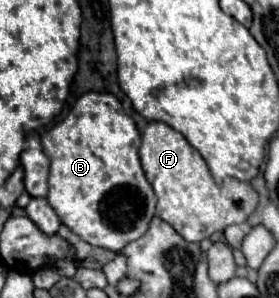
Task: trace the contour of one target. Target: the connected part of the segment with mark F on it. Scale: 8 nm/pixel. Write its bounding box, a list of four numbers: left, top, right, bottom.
[140,121,258,243]

